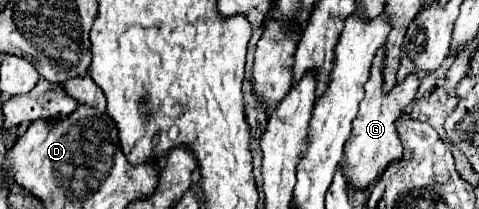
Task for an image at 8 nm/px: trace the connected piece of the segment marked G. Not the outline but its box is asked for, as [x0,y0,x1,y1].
[340,47,420,189]

